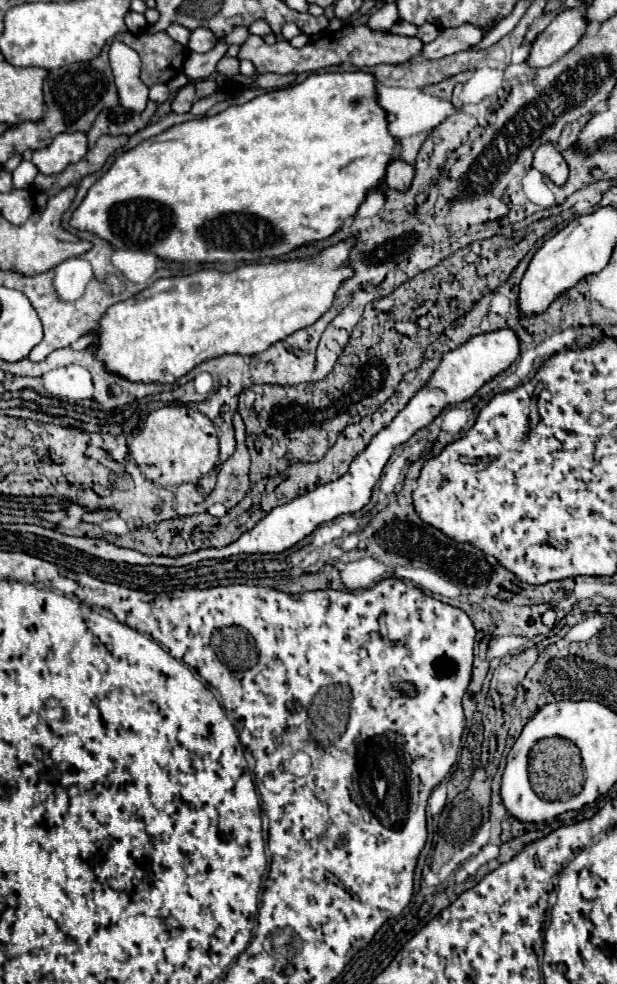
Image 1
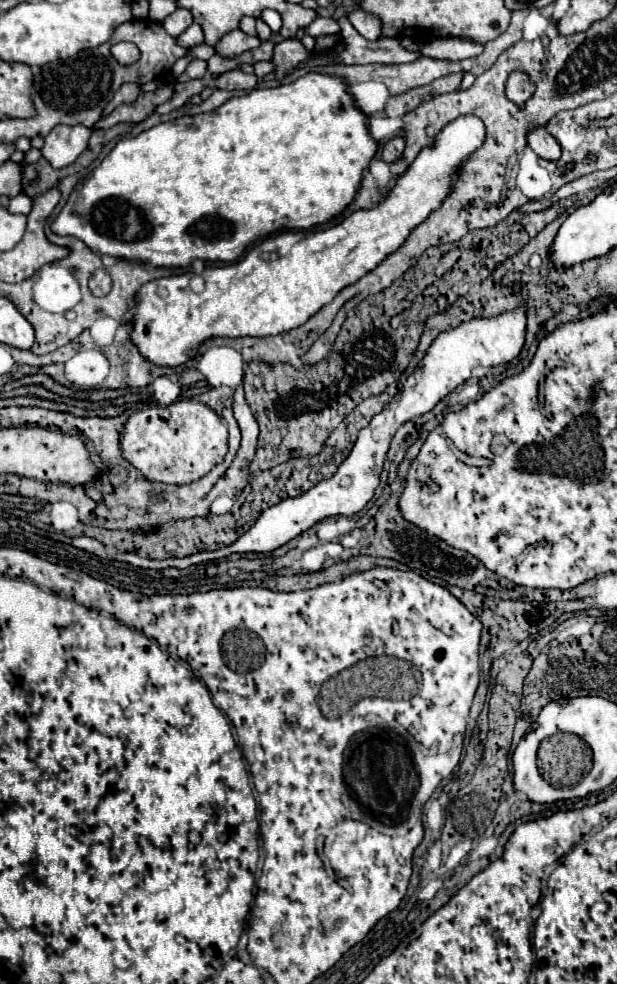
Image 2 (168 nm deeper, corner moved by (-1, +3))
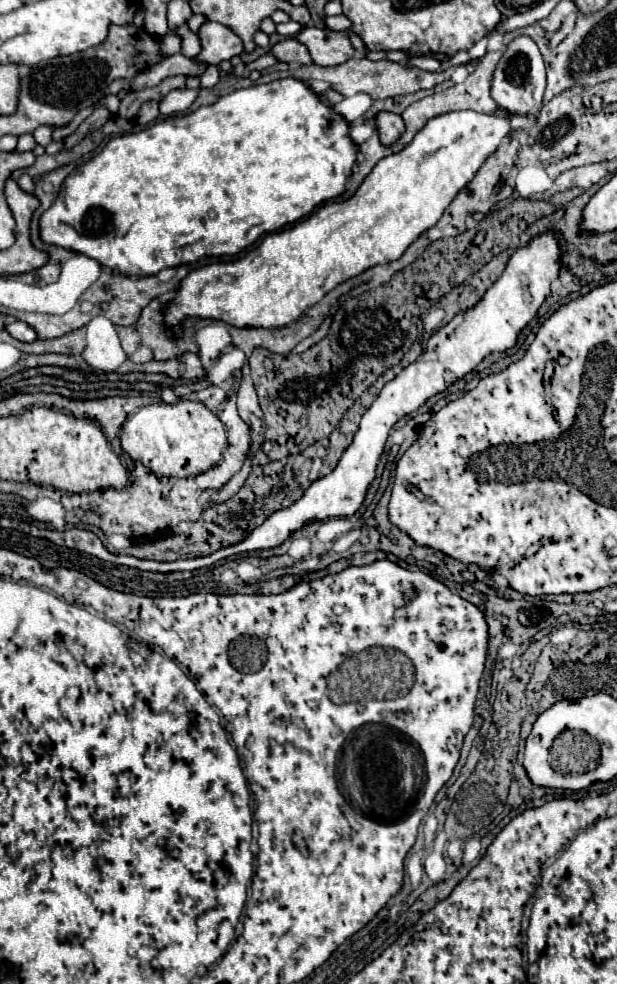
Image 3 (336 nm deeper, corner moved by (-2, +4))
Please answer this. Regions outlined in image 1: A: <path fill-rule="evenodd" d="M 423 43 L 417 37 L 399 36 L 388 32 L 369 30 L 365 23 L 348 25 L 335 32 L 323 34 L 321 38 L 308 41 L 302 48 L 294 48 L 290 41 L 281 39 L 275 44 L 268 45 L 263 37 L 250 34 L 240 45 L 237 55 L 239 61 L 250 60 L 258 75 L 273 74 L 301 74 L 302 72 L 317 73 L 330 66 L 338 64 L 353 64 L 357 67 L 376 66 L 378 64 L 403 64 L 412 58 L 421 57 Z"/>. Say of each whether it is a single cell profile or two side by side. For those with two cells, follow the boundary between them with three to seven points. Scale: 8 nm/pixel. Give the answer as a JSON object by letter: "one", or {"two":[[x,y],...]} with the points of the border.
{"A":"one"}

